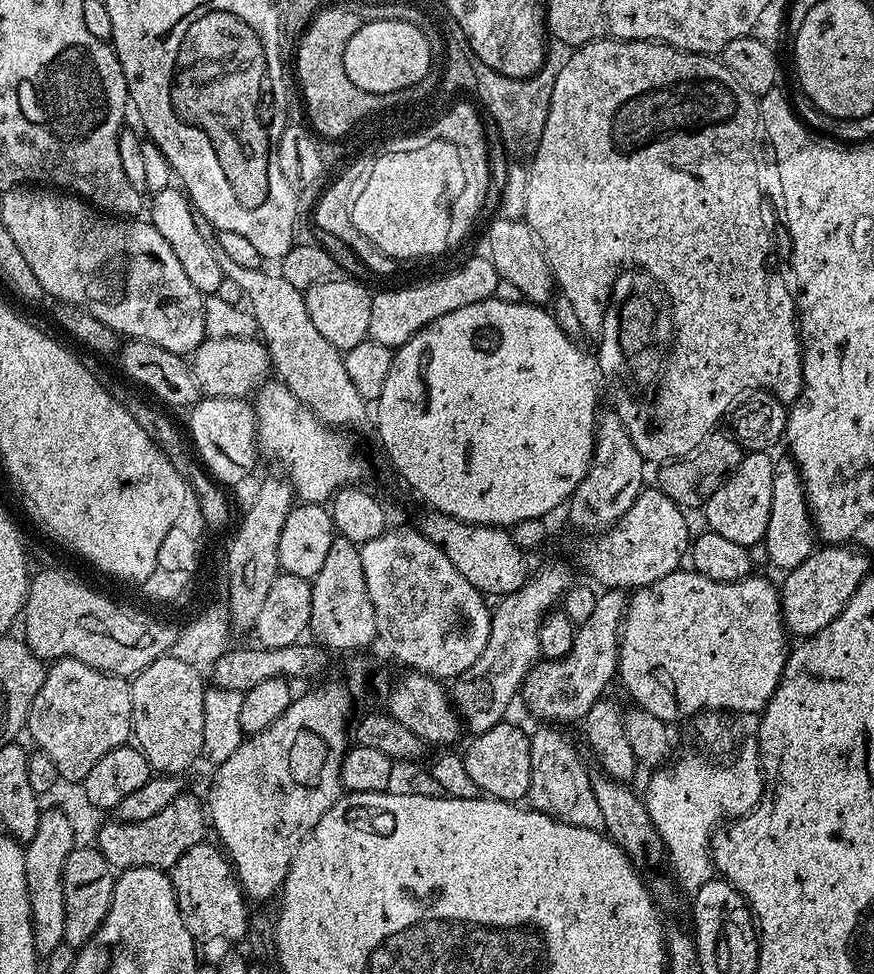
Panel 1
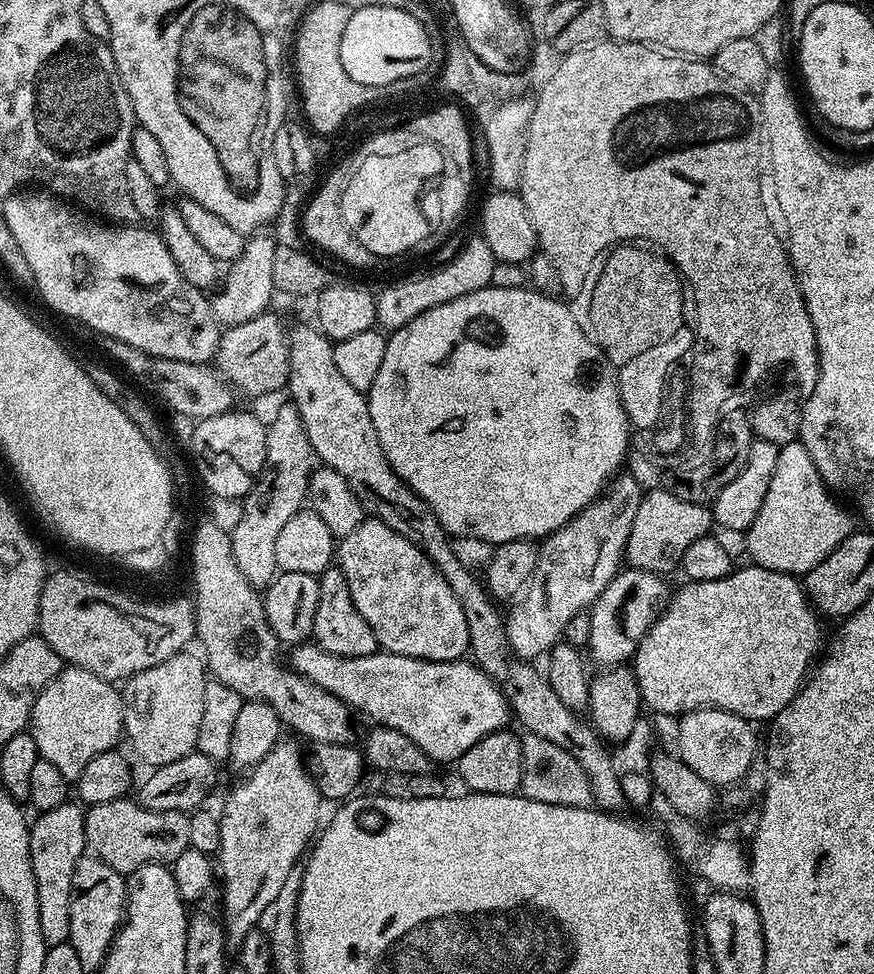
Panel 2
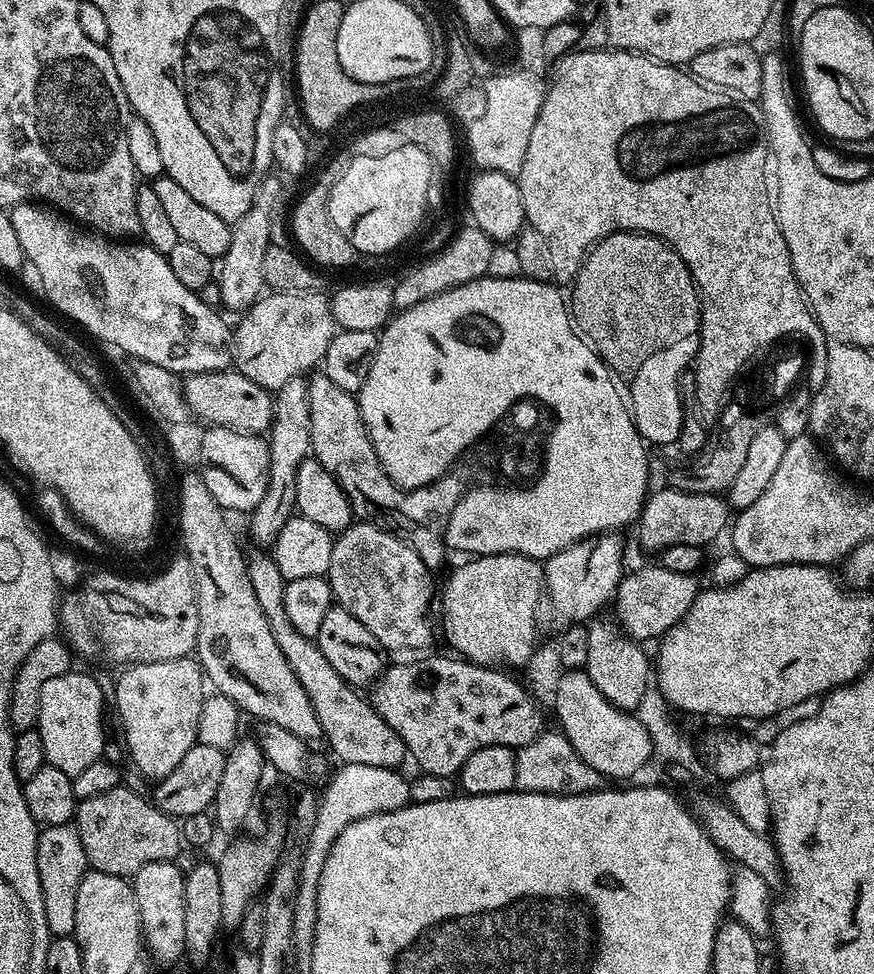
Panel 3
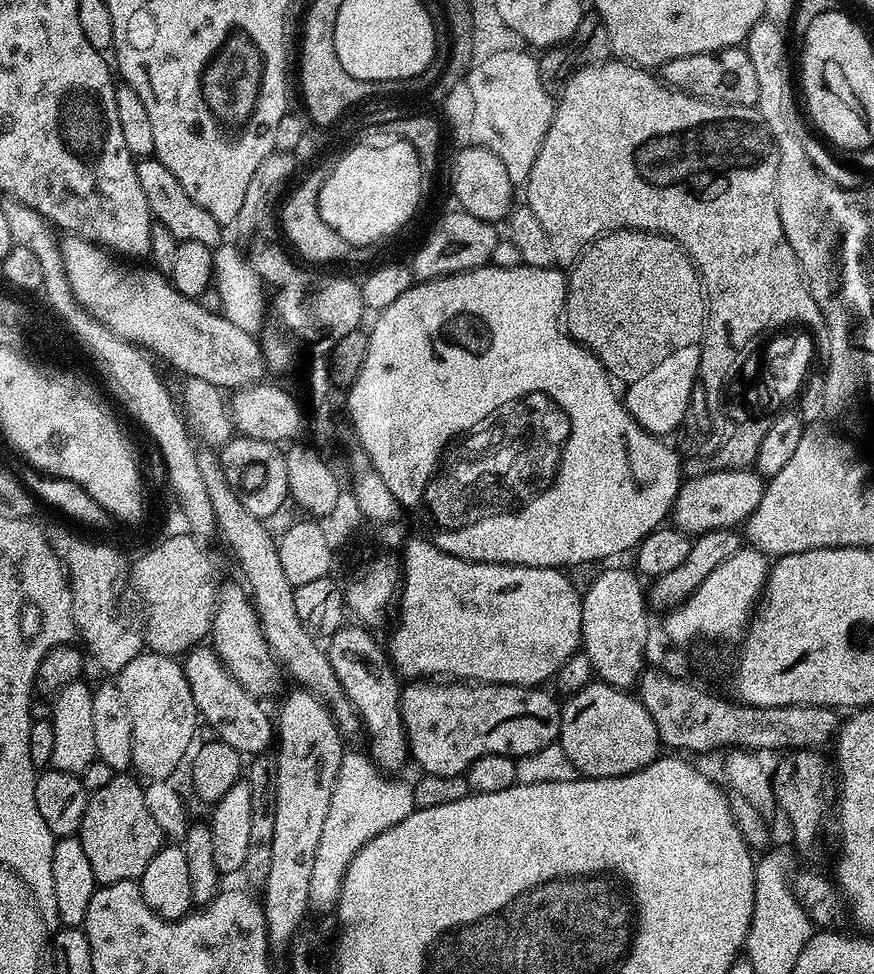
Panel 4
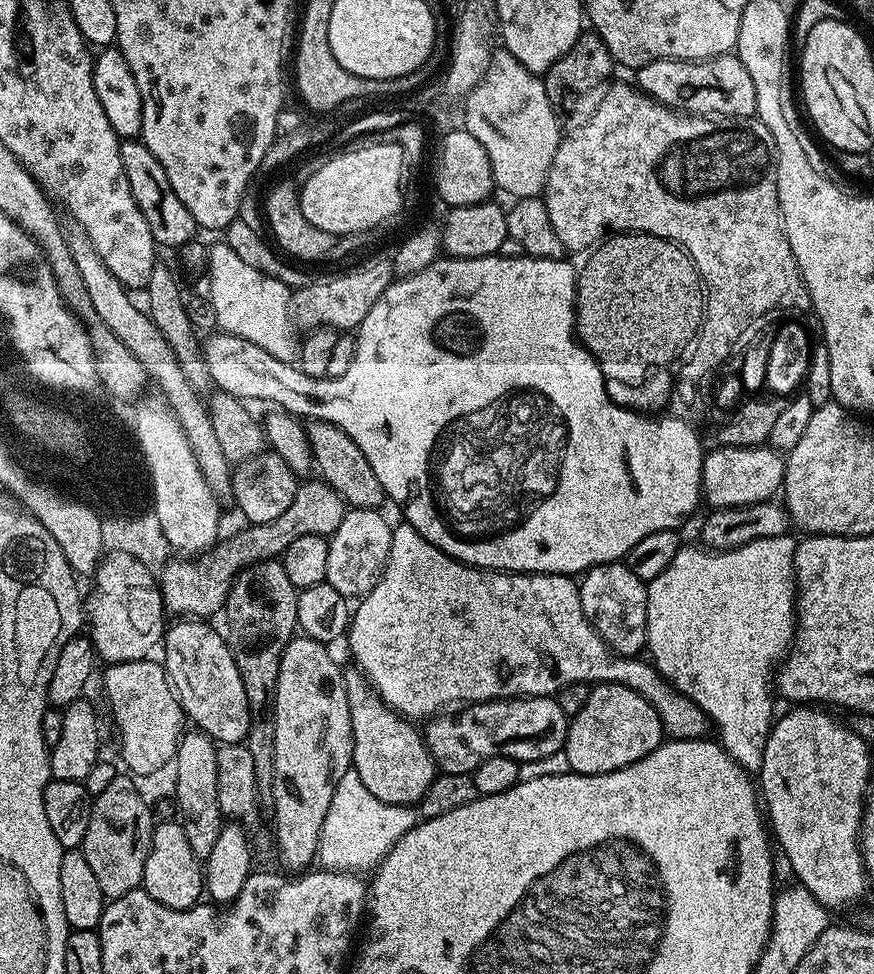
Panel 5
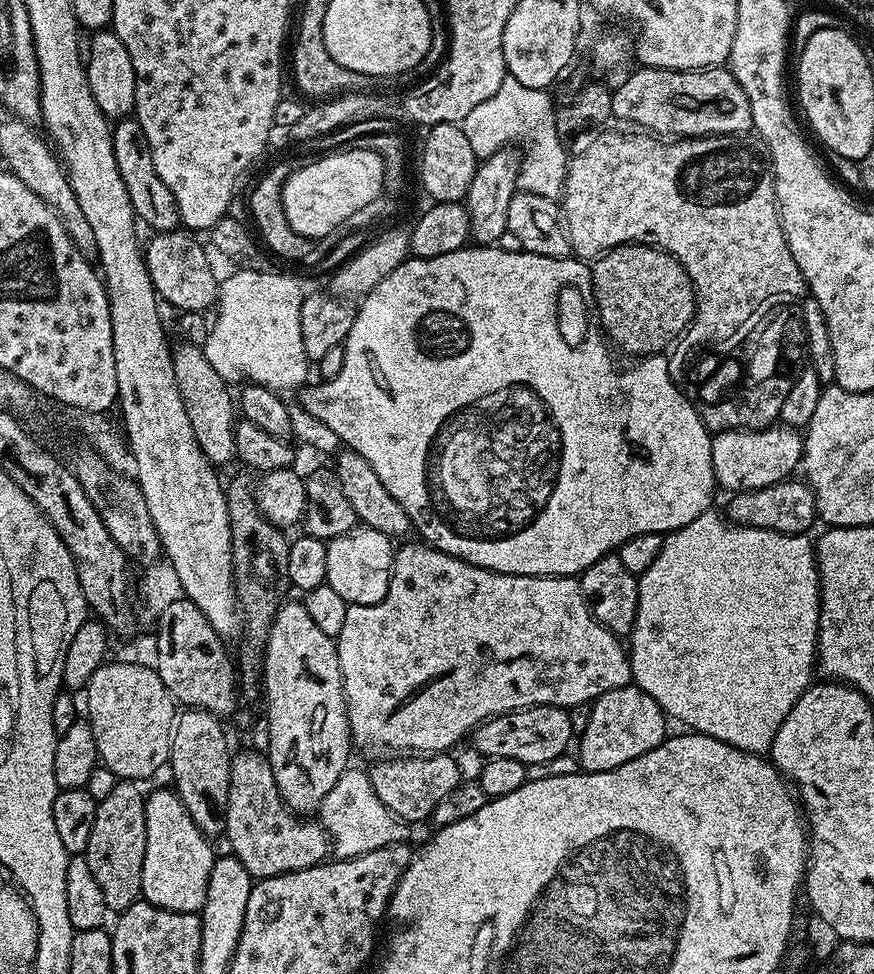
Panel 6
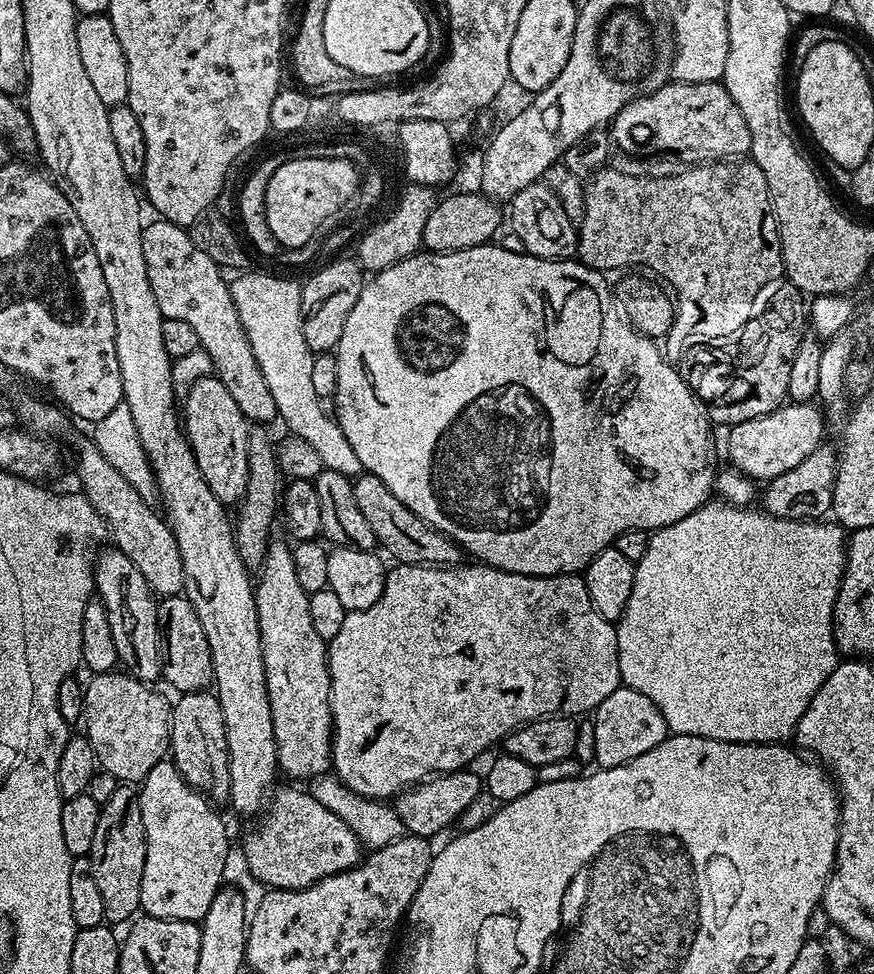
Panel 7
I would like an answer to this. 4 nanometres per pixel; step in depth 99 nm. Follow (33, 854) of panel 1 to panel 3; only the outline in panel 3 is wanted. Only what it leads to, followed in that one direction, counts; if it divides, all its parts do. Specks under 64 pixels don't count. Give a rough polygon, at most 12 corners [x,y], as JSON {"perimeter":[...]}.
{"perimeter":[[75,823],[41,827],[38,878],[46,926],[72,936],[89,871]]}

